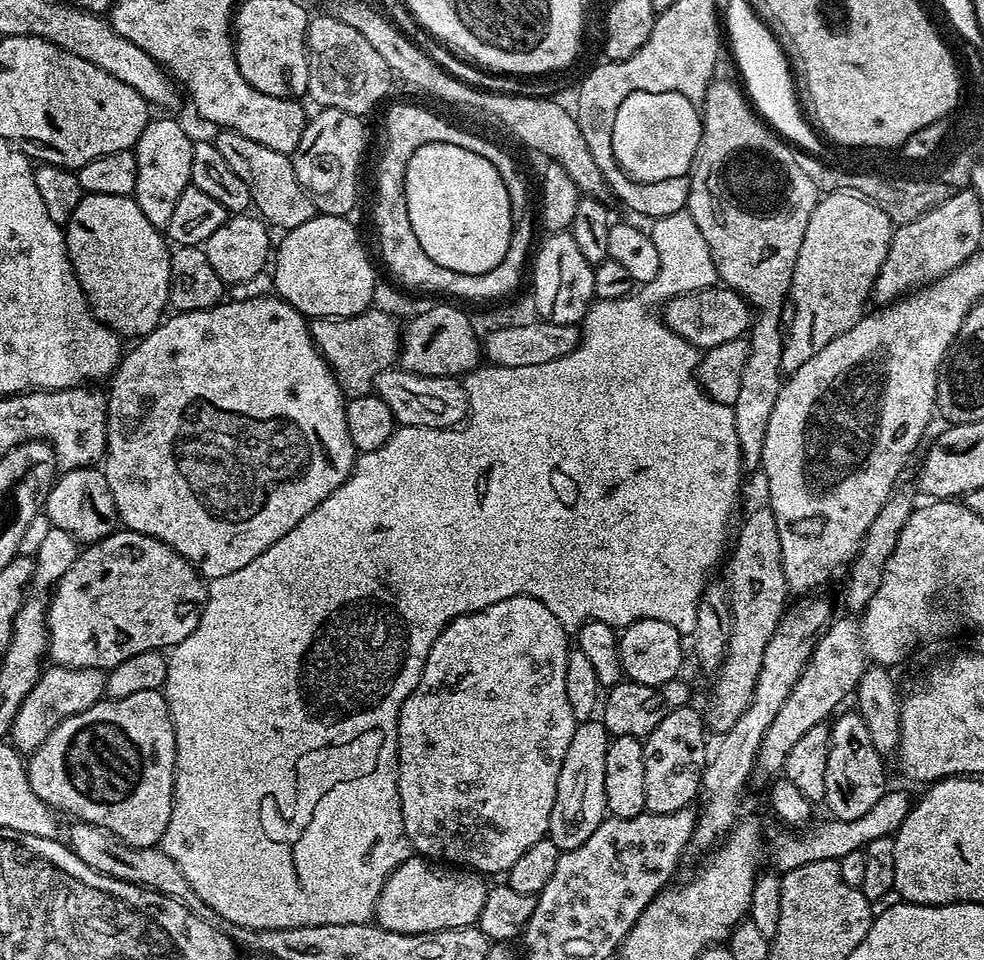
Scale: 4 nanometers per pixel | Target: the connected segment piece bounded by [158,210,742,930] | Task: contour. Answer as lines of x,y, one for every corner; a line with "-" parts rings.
681,210
681,211
679,211
679,212
675,212
675,213
674,213
674,214
670,214
670,215
669,215
669,216
657,216
657,217
655,217
655,219
653,219
653,220
652,220
652,221
651,221
651,224
652,224
652,228
651,228
651,227
650,227
650,235
651,235
651,238
652,238
652,241
653,241
653,242
654,242
654,246
658,246
658,250
659,250
659,251
660,251
660,269
659,269
659,270
658,270
658,274
657,274
657,275
656,275
656,276
655,276
655,278
653,278
653,279
652,279
652,280
651,280
651,282
649,282
649,284
646,284
646,285
643,285
643,287
641,287
641,288
640,288
640,289
639,289
639,290
636,290
636,291
633,291
633,292
632,292
632,293
631,293
631,294
629,294
629,295
627,295
627,296
619,296
619,297
618,297
618,299
616,299
616,300
601,300
601,299
597,299
597,300
596,300
596,301
595,301
595,303
593,303
593,305
592,305
592,307
591,307
591,308
589,308
589,309
588,309
588,315
587,315
587,316
585,316
585,317
584,317
584,319
583,319
583,321
582,321
582,335
581,335
581,338
580,338
580,346
579,346
579,347
578,347
578,348
575,348
575,350
574,350
574,351
572,351
572,352
571,352
571,353
570,353
570,354
566,354
566,358
554,358
554,362
542,362
542,366
518,366
518,367
517,367
517,368
505,368
505,369
503,369
503,370
497,370
497,369
496,369
496,368
495,368
495,367
492,367
492,366
478,366
478,367
477,367
477,368
476,368
476,369
475,369
475,370
473,370
473,371
472,371
472,372
470,372
470,373
468,373
468,375
467,375
467,376
465,376
465,377
463,377
463,380
462,380
462,383
463,383
463,386
464,386
464,393
466,393
466,394
467,394
467,396
468,396
468,411
469,411
469,413
468,413
468,415
467,415
467,417
466,417
466,423
465,423
465,424
464,424
464,425
463,425
463,426
457,426
457,427
455,427
455,428
419,428
419,427
418,427
418,426
410,426
410,427
409,427
409,428
405,428
405,427
403,427
403,426
400,426
400,427
397,427
397,428
396,428
396,429
395,429
395,431
393,431
393,433
392,433
392,437
391,437
391,438
390,438
390,439
388,439
388,441
387,441
387,442
386,442
386,443
385,443
385,444
383,444
383,445
382,445
382,447
381,447
381,448
375,448
375,449
374,449
374,450
370,450
370,451
369,451
369,452
362,452
362,453
359,453
359,455
357,455
357,458
356,458
356,464
355,464
355,466
354,466
354,467
352,467
352,475
351,475
351,476
349,476
349,478
348,478
348,480
347,480
347,481
346,481
346,482
342,482
342,486
338,486
338,490
334,490
334,494
330,494
330,498
326,498
326,499
325,499
325,500
324,500
324,501
323,501
323,502
322,502
322,503
320,503
320,504
319,504
319,506
317,506
317,508
315,508
315,509
314,509
314,510
310,510
310,514
306,514
306,518
302,518
302,522
298,522
298,526
294,526
294,530
290,530
290,534
282,534
282,538
278,538
278,542
274,542
274,546
270,546
270,547
269,547
269,548
267,548
267,549
266,549
266,550
262,550
262,554
258,554
258,558
254,558
254,562
250,562
250,563
249,563
249,564
248,564
248,565
246,565
246,566
242,566
242,570
234,570
234,574
226,574
226,578
218,578
218,579
217,579
217,580
209,580
209,581
207,581
207,585
208,585
208,597
207,597
207,598
205,598
205,600
204,600
204,609
203,609
203,610
202,610
202,614
201,614
201,615
200,615
200,621
199,621
199,622
198,622
198,626
194,626
194,630
193,630
193,631
192,631
192,632
191,632
191,633
190,633
190,634
189,634
189,635
188,635
188,636
187,636
187,637
186,637
186,638
182,638
182,642
178,642
178,643
177,643
177,644
176,644
176,647
175,647
175,648
173,648
173,649
171,649
171,651
169,651
169,652
168,652
168,653
167,653
167,657
168,657
168,669
167,669
167,670
166,670
166,682
165,682
165,683
164,683
164,687
163,687
163,689
162,689
162,691
163,691
163,693
164,693
164,697
165,697
165,698
166,698
166,702
167,702
167,703
168,703
168,709
169,709
169,710
170,710
170,718
171,718
171,719
172,719
172,721
173,721
173,722
174,722
174,738
175,738
175,739
176,739
176,773
175,773
175,774
174,774
174,794
173,794
173,795
172,795
172,809
171,809
171,810
170,810
170,822
169,822
169,823
168,823
168,825
167,825
167,826
166,826
166,834
162,834
162,838
161,838
161,839
160,839
160,842
159,842
159,845
158,845
158,847
159,847
159,848
161,848
161,850
163,850
163,851
164,851
164,853
166,853
166,855
168,855
168,856
169,856
169,857
170,857
170,858
172,858
172,859
173,859
173,860
174,860
174,862
175,862
175,863
176,863
176,864
177,864
177,865
178,865
178,867
179,867
179,868
180,868
180,869
181,869
181,870
182,870
182,874
186,874
186,882
190,882
190,886
194,886
194,892
195,892
195,893
196,893
196,894
198,894
198,898
202,898
202,902
206,902
206,906
207,906
207,907
208,907
208,908
209,908
209,909
210,909
210,910
214,910
214,911
215,911
215,912
216,912
216,915
217,915
217,917
219,917
219,919
220,919
220,920
221,920
221,921
222,921
222,920
223,920
223,919
224,919
224,920
225,920
225,922
224,922
224,921
223,921
223,923
224,923
224,924
225,924
225,925
228,925
228,926
231,926
231,925
233,925
233,924
237,924
237,925
238,925
238,926
242,926
242,927
243,927
243,928
253,928
253,929
254,929
254,930
274,930
274,929
275,929
275,928
301,928
301,927
302,927
302,926
330,926
330,925
331,925
331,924
333,924
333,925
334,925
334,926
346,926
346,925
347,925
347,924
366,924
366,923
369,923
369,921
371,921
371,920
372,920
372,919
373,919
373,917
375,917
375,914
376,914
376,903
377,903
377,902
378,902
378,898
379,898
379,897
380,897
380,895
381,895
381,894
382,894
382,886
383,886
383,885
384,885
384,883
385,883
385,882
386,882
386,878
390,878
390,874
391,874
391,873
392,873
392,871
394,871
394,870
395,870
395,868
396,868
396,867
398,867
398,865
399,865
399,864
401,864
401,863
402,863
402,862
406,862
406,861
407,861
407,860
409,860
409,858
410,858
410,857
411,857
411,856
412,856
412,855
413,855
413,852
414,852
414,849
413,849
413,847
412,847
412,844
411,844
411,842
409,842
409,841
408,841
408,835
407,835
407,834
406,834
406,830
405,830
405,829
404,829
404,823
403,823
403,822
402,822
402,810
401,810
401,809
400,809
400,799
399,799
399,798
398,798
398,774
397,774
397,773
396,773
396,762
397,762
397,759
396,759
396,739
397,739
397,738
398,738
398,718
399,718
399,717
400,717
400,711
401,711
401,710
402,710
402,702
406,702
406,698
410,698
410,694
411,694
411,693
412,693
412,691
413,691
413,690
415,690
415,689
416,689
416,687
417,687
417,686
418,686
418,682
419,682
419,681
420,681
420,679
421,679
421,678
422,678
422,670
423,670
423,669
424,669
424,667
425,667
425,666
426,666
426,658
427,658
427,657
428,657
428,655
429,655
429,654
430,654
430,646
434,646
434,642
435,642
435,641
436,641
436,639
437,639
437,638
438,638
438,634
439,634
439,633
440,633
440,631
441,631
441,630
442,630
442,629
444,629
444,627
445,627
445,626
446,626
446,625
448,625
448,624
449,624
449,622
451,622
451,620
453,620
453,619
454,619
454,618
458,618
458,617
459,617
459,616
464,616
464,615
466,615
466,614
467,614
467,612
477,612
477,611
478,611
478,610
482,610
482,609
483,609
483,608
485,608
485,607
486,607
486,606
494,606
494,602
502,602
502,601
503,601
503,600
505,600
505,599
506,599
506,598
514,598
514,597
515,597
515,596
533,596
533,598
535,598
535,600
537,600
537,601
538,601
538,602
542,602
542,603
543,603
543,604
544,604
544,605
545,605
545,606
546,606
546,610
550,610
550,614
554,614
554,618
558,618
558,622
562,622
562,626
563,626
563,627
564,627
564,628
567,628
567,629
569,629
569,630
579,630
579,628
580,628
580,627
581,627
581,626
582,626
582,625
583,625
583,624
584,624
584,623
586,623
586,621
587,621
587,620
597,620
597,621
598,621
598,622
606,622
606,626
610,626
610,627
611,627
611,628
615,628
615,629
617,629
617,630
623,630
623,629
626,629
626,628
629,628
629,627
630,627
630,626
631,626
631,625
632,625
632,624
633,624
633,623
634,623
634,622
638,622
638,621
639,621
639,620
645,620
645,619
646,619
646,618
654,618
654,619
655,619
655,620
657,620
657,621
658,621
658,622
670,622
670,626
674,626
674,630
678,630
678,631
679,631
679,632
680,632
680,633
682,633
682,634
692,634
692,633
695,633
695,630
696,630
696,623
697,623
697,622
698,622
698,606
699,606
699,605
700,605
700,600
701,600
701,599
702,599
702,597
704,597
704,589
705,589
705,588
707,588
707,587
708,587
708,585
709,585
709,583
710,583
710,577
708,577
708,575
710,575
710,574
711,574
711,572
712,572
712,567
714,567
714,566
715,566
715,564
716,564
716,563
718,563
718,562
719,562
719,560
720,560
720,555
722,555
722,554
723,554
723,552
724,552
724,555
725,555
725,552
726,552
726,545
727,545
727,544
728,544
728,543
729,543
729,540
730,540
730,532
729,532
729,536
728,536
728,519
730,519
730,518
731,518
731,516
732,516
732,511
734,511
734,510
735,510
735,508
736,508
736,495
738,495
738,494
739,494
739,492
740,492
740,472
741,472
741,473
742,473
742,465
741,465
741,462
740,462
740,447
739,447
739,446
738,446
738,430
734,430
734,410
733,410
733,409
732,409
732,405
730,405
730,404
723,404
723,403
722,403
722,402
714,402
714,401
713,401
713,400
712,400
712,397
711,397
711,396
709,396
709,395
708,395
708,393
707,393
707,392
705,392
705,391
704,391
704,389
703,389
703,388
701,388
701,386
700,386
700,381
699,381
699,380
697,380
697,378
696,378
696,367
697,367
697,366
699,366
699,365
700,365
700,358
701,358
701,353
700,353
700,352
699,352
699,351
698,351
698,350
697,350
697,348
695,348
695,347
694,347
694,346
693,346
693,345
690,345
690,344
688,344
688,343
687,343
687,342
686,342
686,341
684,341
684,340
683,340
683,338
681,338
681,337
680,337
680,336
676,336
676,335
675,335
675,333
673,333
673,332
672,332
672,331
671,331
671,329
669,329
669,328
668,328
668,327
667,327
667,325
666,325
666,324
665,324
665,321
664,321
664,320
663,320
663,319
661,319
661,317
660,317
660,316
659,316
659,315
658,315
658,317
656,317
656,308
655,308
655,304
659,304
659,306
660,306
660,305
663,305
663,304
664,304
664,303
665,303
665,302
667,302
667,301
669,301
669,300
670,300
670,299
672,299
672,298
673,298
673,297
676,297
676,296
682,296
682,295
686,295
686,294
688,294
688,293
692,293
692,292
698,292
698,291
702,291
702,290
704,290
704,289
706,289
706,288
710,288
710,287
713,287
713,285
715,285
715,284
716,284
716,283
717,283
717,280
718,280
718,277
717,277
717,274
716,274
716,267
715,267
715,266
714,266
714,262
713,262
713,261
712,261
712,255
711,255
711,254
710,254
710,246
706,246
706,238
702,238
702,230
698,230
698,226
694,226
694,218
693,218
693,217
692,217
692,216
691,216
691,215
690,215
690,213
688,213
688,212
687,212
687,211
686,211
686,210

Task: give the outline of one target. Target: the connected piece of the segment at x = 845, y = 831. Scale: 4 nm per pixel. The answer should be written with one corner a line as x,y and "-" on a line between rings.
885,791
878,802
862,818
853,820
837,820
827,818
821,824
813,823
811,826
800,830
784,830
781,836
776,836
772,840
772,864
771,867
777,873
783,874
792,868
806,866
810,862
822,862
823,860
840,861
842,857
851,852
859,852
874,838
895,837
896,832
902,826
906,814
913,806
913,797
908,797
904,792

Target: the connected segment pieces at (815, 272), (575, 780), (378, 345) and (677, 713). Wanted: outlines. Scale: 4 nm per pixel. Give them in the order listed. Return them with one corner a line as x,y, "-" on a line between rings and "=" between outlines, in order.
851,190
835,191
829,196
828,193
821,195
814,214
810,214
806,238
802,238
802,250
798,250
794,266
790,304
796,309
792,312
792,325
789,328
787,325
784,341
784,363
792,370
814,358
814,354
818,354
824,346
834,342
834,338
850,330
850,326
857,324
861,316
865,315
864,303
869,303
872,284
878,278
890,250
894,231
892,219
864,196
857,196
=
593,718
577,723
574,738
570,738
570,750
566,750
566,758
562,762
562,770
558,774
558,794
554,802
554,810
550,810
550,826
547,839
554,842
561,852
572,852
609,815
606,802
606,750
610,737
599,719
=
373,306
357,316
316,318
311,321
310,327
313,342
320,349
325,362
332,367
332,373
338,382
340,391
348,398
369,395
373,391
378,374
389,371
397,363
400,355
401,325
396,325
395,318
390,313
383,312
379,306
=
685,706
666,714
658,726
644,740
644,761
646,762
646,809
654,814
670,814
682,810
693,803
692,799
701,795
700,783
704,777
704,767
710,759
710,744
704,737
706,725
703,715
695,712
692,706

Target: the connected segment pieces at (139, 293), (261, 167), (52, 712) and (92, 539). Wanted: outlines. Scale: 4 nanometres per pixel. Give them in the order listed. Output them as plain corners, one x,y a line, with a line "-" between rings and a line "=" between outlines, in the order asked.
88,194
67,222
66,239
72,269
92,313
121,338
149,336
169,307
172,258
161,229
148,221
132,196
=
229,128
217,131
215,134
217,136
214,136
214,143
218,154
222,154
222,158
226,158
226,166
230,166
230,170
234,170
234,174
238,174
238,178
242,178
242,182
246,182
246,187
250,190
252,208
255,209
261,220
267,222
273,229
287,230
302,226
302,222
310,222
310,218
317,215
311,196
298,182
298,174
294,174
294,166
289,153
270,150
270,146
250,142
250,138
246,138
246,134
238,134
=
45,667
30,694
26,694
22,706
18,706
18,714
14,714
10,733
12,747
21,754
30,754
38,746
42,746
42,742
50,734
50,730
54,730
54,726
58,726
74,714
82,714
82,710
90,710
90,706
105,699
105,675
105,669
102,668
=
96,466
61,471
44,500
42,512
54,528
66,530
66,534
84,546
106,539
118,528
114,494
110,494
104,473

